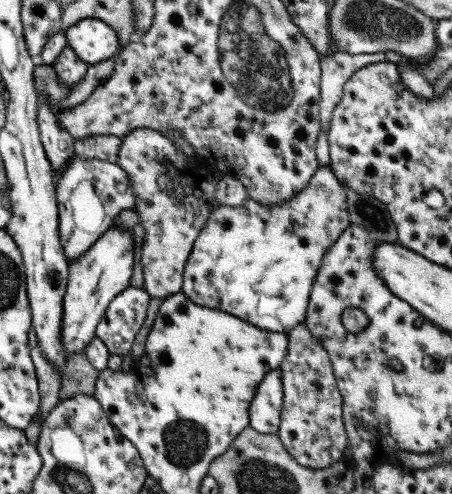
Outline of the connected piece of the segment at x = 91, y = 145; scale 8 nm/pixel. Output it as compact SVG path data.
M91 135L74 140L74 154L81 159L99 159L107 162L117 162L117 151L122 136Z

